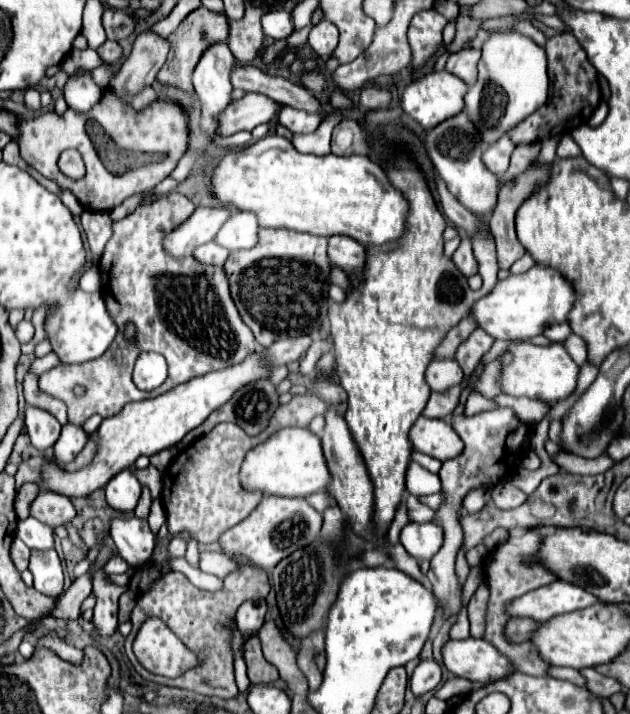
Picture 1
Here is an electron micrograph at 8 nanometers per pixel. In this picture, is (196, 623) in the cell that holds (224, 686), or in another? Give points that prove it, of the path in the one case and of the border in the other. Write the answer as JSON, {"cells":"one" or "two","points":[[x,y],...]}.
{"cells":"one","points":[[213,653]]}

